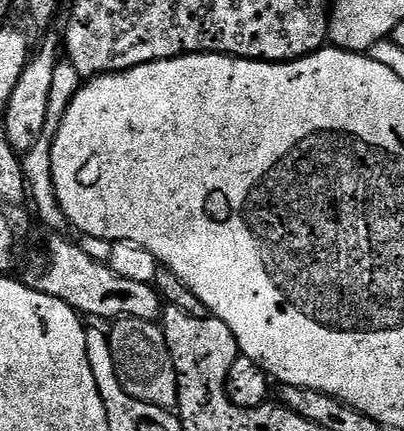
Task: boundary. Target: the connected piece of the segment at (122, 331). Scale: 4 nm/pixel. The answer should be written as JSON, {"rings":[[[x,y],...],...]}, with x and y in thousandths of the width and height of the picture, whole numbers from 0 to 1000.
{"rings":[[[337,735],[285,740],[270,756],[272,810],[302,903],[347,933],[413,951],[438,949],[441,870],[399,759],[384,747]]]}

